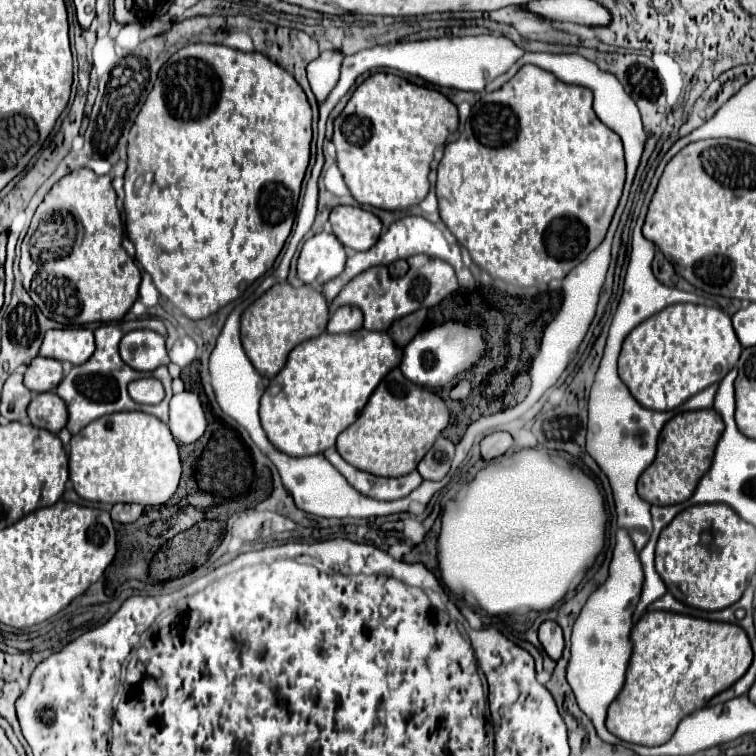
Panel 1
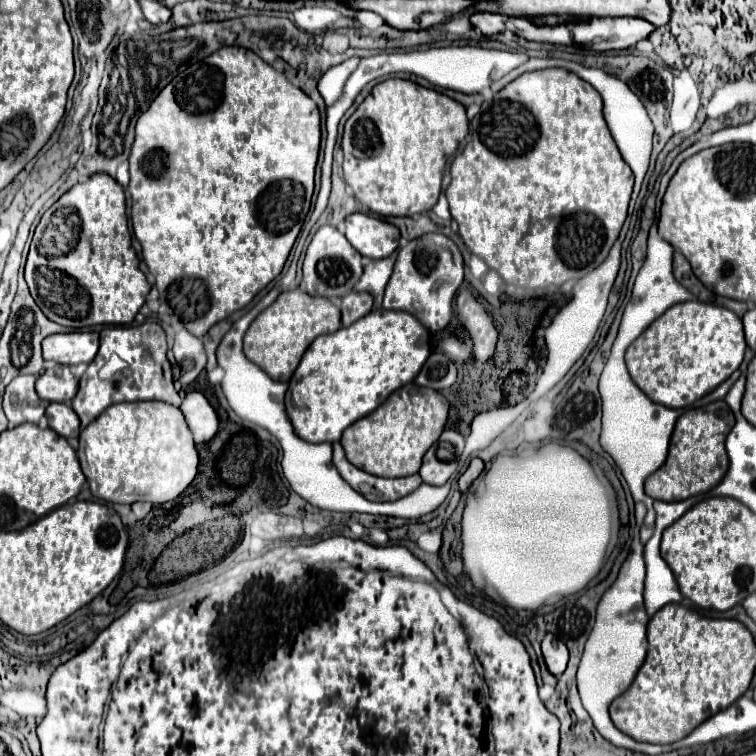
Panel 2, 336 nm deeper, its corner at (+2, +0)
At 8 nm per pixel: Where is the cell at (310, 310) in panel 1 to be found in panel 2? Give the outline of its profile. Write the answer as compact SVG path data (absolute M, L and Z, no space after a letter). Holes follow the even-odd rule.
M303 290L281 292L279 298L263 310L245 334L245 356L265 370L273 380L289 382L309 344L321 336L341 328L341 310L327 298L309 296Z

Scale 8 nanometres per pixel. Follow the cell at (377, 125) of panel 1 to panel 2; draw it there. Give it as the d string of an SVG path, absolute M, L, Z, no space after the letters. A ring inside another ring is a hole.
M391 78L377 84L345 124L343 172L355 198L381 216L413 216L431 210L441 194L443 168L469 132L465 106L457 100L409 80Z

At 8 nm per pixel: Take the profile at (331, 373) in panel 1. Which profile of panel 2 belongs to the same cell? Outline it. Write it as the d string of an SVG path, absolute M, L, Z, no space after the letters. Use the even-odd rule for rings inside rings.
M373 310L349 328L339 328L333 334L319 336L303 354L299 368L289 380L285 396L287 414L293 422L295 434L307 442L337 442L347 426L371 414L389 398L389 394L415 380L429 354L429 330L413 314L403 310Z

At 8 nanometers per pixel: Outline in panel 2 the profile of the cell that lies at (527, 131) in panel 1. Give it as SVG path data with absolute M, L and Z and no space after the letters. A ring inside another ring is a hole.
M549 68L549 70L537 70L537 72L527 72L521 74L517 80L507 84L503 90L499 90L493 98L493 104L487 112L481 112L475 116L471 122L471 140L463 148L461 154L455 156L451 164L451 184L445 190L445 196L449 200L451 216L459 226L459 234L463 236L467 248L483 258L489 268L497 270L499 276L507 284L515 286L525 286L525 288L547 288L547 286L561 286L569 280L577 282L591 270L595 270L609 254L611 246L615 244L621 226L627 218L627 208L629 208L629 198L633 192L633 172L625 164L625 160L619 156L617 144L607 128L605 116L603 116L603 100L599 92L585 80L581 80L577 74L563 70L563 68Z

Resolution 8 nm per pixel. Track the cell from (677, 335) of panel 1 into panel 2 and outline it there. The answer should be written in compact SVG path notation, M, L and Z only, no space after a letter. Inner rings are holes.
M689 300L677 306L671 306L663 316L659 316L629 348L625 354L625 362L633 382L657 404L667 408L685 408L705 396L709 390L715 390L721 382L725 382L743 362L745 356L745 336L741 318L729 308Z

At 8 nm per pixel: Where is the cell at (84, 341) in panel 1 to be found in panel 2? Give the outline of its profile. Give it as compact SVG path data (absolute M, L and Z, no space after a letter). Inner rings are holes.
M67 332L47 336L43 340L43 358L57 364L91 362L99 349L99 333Z

